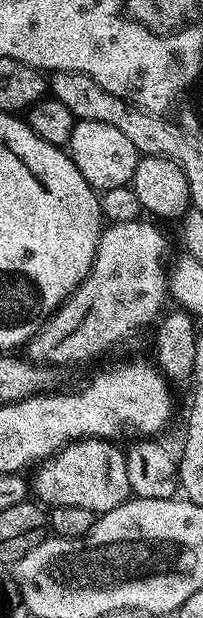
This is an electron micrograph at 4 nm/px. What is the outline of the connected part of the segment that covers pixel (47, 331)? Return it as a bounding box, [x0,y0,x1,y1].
[26,218,170,365]

